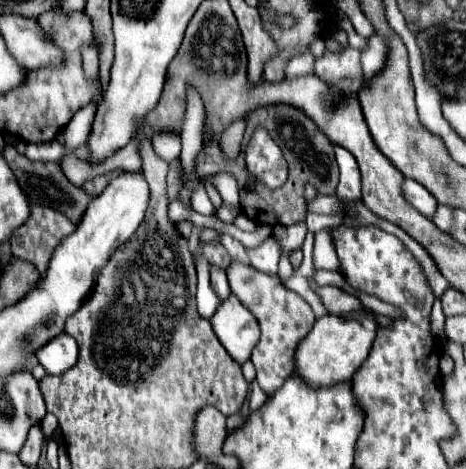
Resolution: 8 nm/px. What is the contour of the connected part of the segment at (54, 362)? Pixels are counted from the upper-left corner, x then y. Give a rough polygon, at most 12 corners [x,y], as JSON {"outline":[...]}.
{"outline":[[61,333],[35,355],[47,373],[77,363],[75,339]]}

